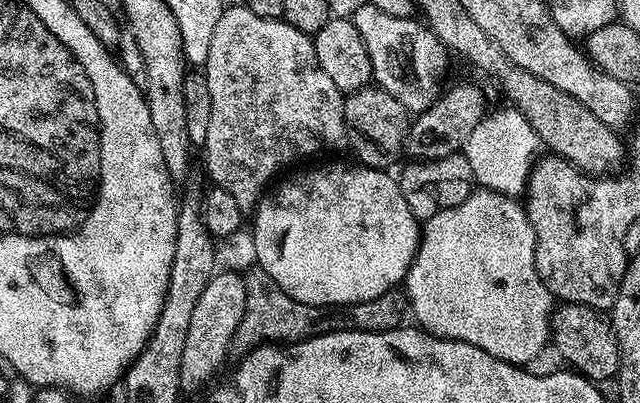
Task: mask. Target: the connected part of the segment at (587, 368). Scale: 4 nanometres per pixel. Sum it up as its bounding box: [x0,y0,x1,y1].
[551,303,621,380]

